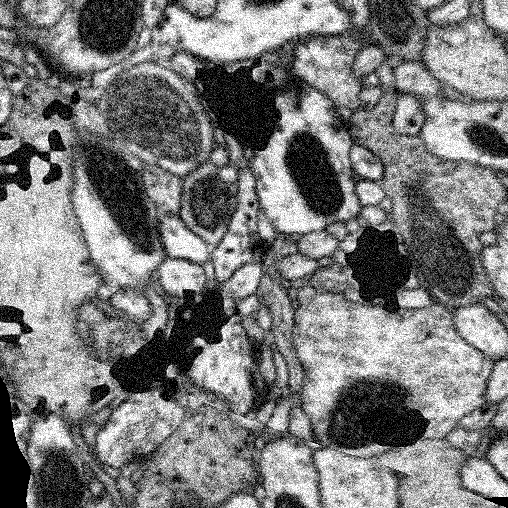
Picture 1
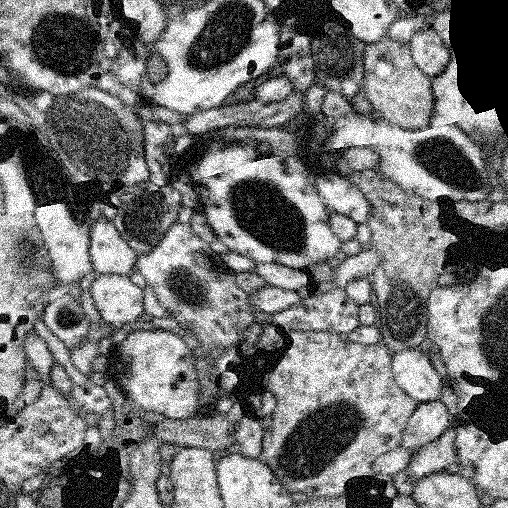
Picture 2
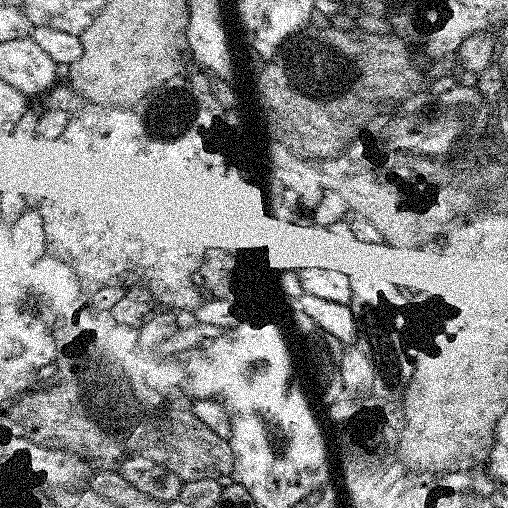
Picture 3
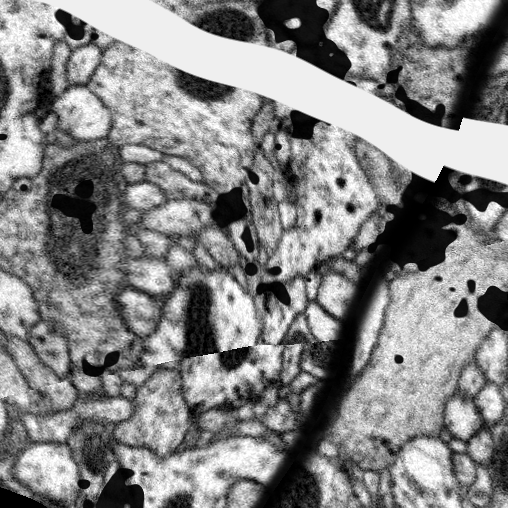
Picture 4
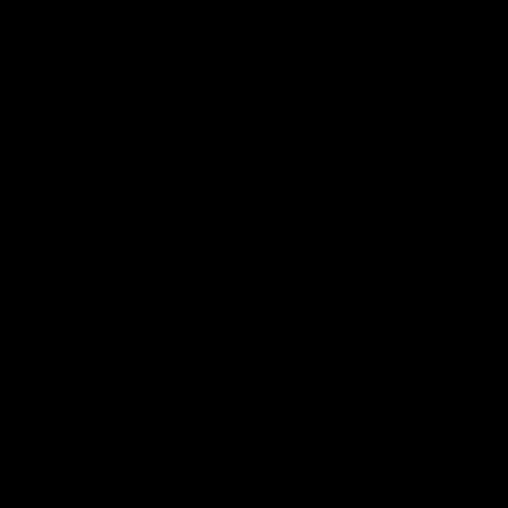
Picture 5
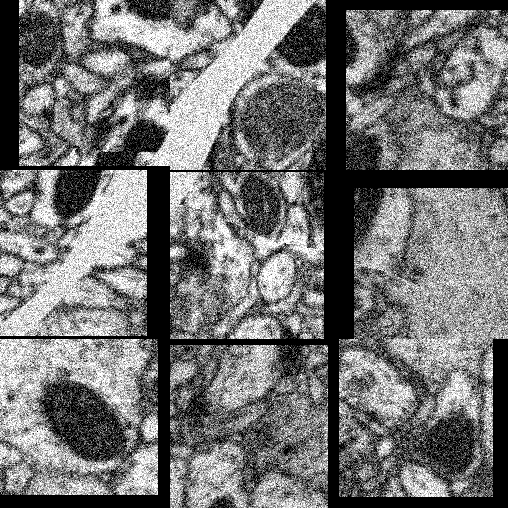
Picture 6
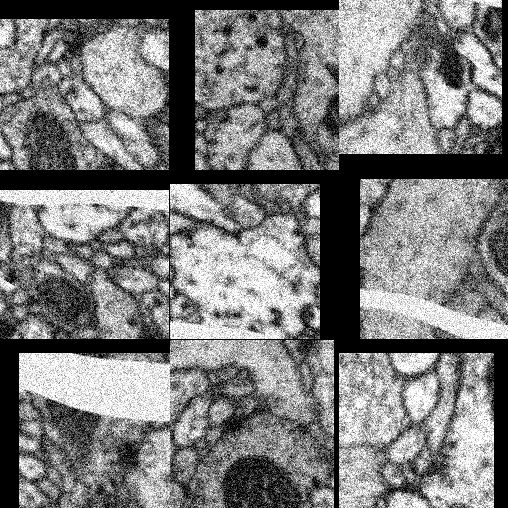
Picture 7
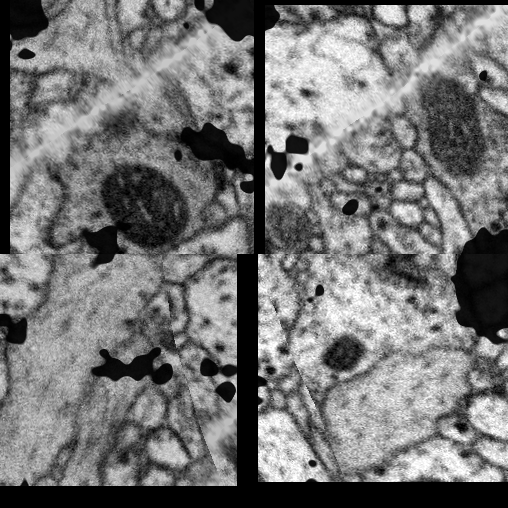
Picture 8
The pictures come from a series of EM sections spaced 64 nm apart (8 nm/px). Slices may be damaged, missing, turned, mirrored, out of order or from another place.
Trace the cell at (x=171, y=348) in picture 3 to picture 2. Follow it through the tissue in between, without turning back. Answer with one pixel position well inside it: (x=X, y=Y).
(x=276, y=275)

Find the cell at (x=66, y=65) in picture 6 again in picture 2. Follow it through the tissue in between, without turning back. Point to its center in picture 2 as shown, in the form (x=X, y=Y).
(x=252, y=114)

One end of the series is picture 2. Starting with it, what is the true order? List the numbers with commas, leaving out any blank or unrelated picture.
2, 6, 1, 4, 3, 7, 8

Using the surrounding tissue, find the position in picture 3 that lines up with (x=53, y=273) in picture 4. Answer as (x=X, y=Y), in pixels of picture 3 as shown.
(x=108, y=430)

